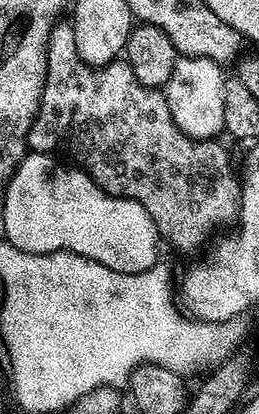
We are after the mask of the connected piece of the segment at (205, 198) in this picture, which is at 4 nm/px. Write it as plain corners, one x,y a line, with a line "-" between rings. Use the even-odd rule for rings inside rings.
59,22
53,28
52,35
49,36
49,65
47,66
47,78
43,86
41,95
41,105
37,111
37,116
33,120
33,125
27,137
27,144
32,151
52,153
53,140
62,148
69,152
68,159
74,165
80,166
86,174
99,185
104,192
119,198
127,198
131,202
139,202
147,214
151,214
151,222
155,222
158,237
165,240
173,248
178,248
181,252
197,252
224,224
229,224
238,219
239,205
241,203
241,184
233,177
233,164
229,161
229,152
221,142
206,142
203,140
192,140
189,136
183,134
171,118
171,110
165,101
164,91
147,88
135,78
131,66
124,59
118,58
105,68
92,68
89,64
84,64
75,50
75,34
73,33
72,23

